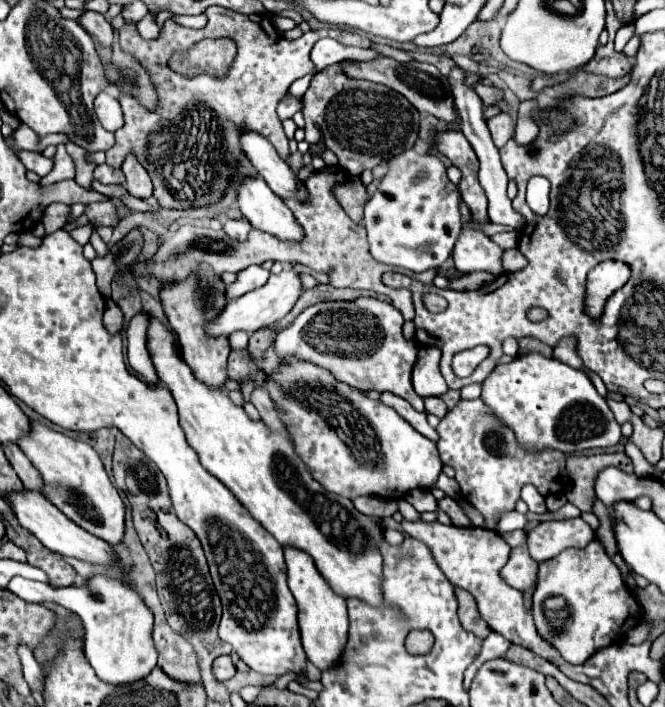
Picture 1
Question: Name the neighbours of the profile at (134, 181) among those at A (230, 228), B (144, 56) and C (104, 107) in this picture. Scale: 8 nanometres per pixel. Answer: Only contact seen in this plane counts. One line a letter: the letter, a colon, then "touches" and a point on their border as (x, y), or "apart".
A: apart
B: touches (142, 166)
C: apart

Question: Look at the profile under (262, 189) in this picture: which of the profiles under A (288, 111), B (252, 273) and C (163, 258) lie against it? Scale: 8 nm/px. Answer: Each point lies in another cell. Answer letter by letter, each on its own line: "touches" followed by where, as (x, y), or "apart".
A: apart
B: apart
C: touches (295, 221)

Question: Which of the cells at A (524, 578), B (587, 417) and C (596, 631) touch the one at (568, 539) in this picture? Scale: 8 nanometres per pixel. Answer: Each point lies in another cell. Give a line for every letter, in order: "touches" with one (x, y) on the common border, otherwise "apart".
A: touches (529, 552)
B: apart
C: touches (567, 548)

